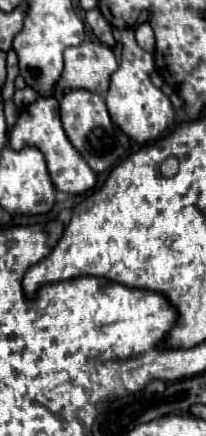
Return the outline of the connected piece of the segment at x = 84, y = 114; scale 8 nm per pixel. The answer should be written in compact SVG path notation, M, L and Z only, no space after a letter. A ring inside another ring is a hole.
M77 89L77 91L69 91L63 95L61 99L61 121L63 121L63 129L69 137L69 141L73 143L73 147L81 153L81 157L89 163L89 167L97 173L109 171L117 161L121 161L127 151L129 151L129 137L111 121L105 99L97 93L85 91L85 89Z

